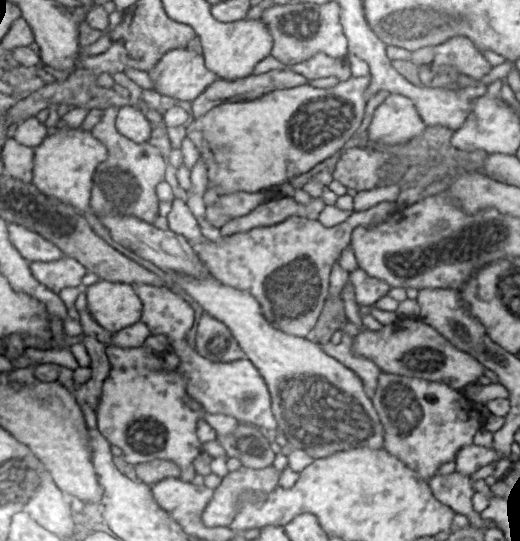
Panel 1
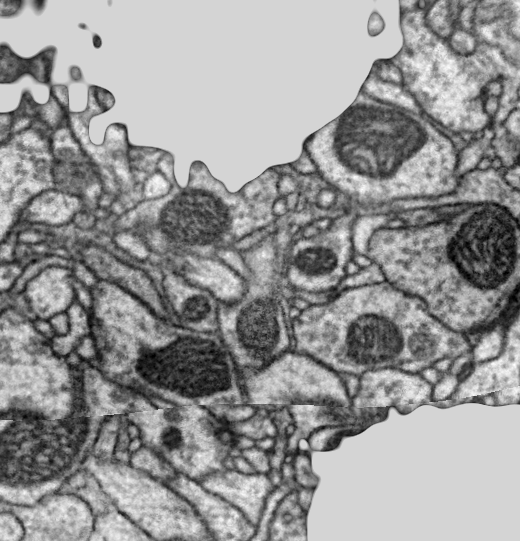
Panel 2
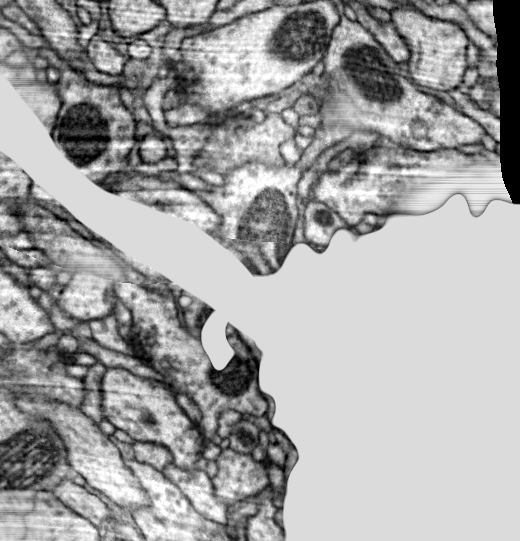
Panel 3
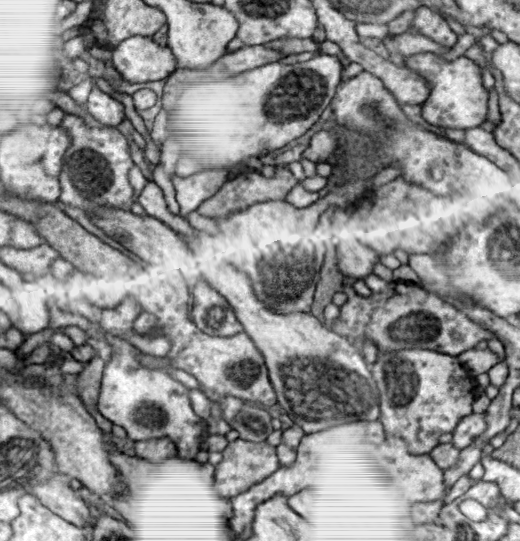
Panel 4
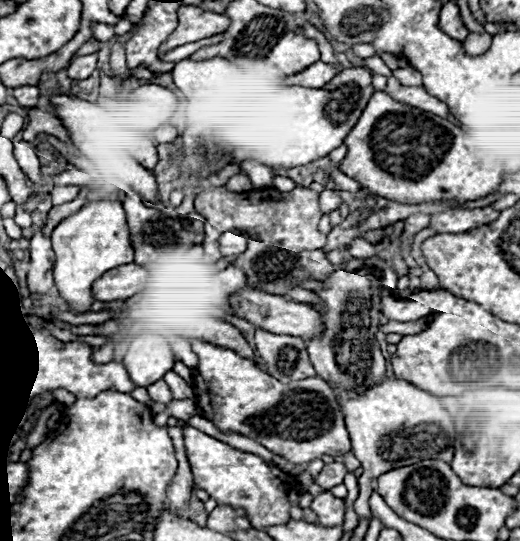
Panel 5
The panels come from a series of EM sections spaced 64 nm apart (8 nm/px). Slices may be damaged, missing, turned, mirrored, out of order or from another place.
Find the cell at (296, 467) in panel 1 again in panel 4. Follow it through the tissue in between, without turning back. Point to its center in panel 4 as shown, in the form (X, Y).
(292, 437)

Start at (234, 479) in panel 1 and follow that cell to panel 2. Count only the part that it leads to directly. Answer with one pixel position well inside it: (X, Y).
(259, 459)

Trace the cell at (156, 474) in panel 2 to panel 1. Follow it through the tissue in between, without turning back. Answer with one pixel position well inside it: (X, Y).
(153, 473)

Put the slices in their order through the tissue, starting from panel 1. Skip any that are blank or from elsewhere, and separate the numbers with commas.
1, 4, 3, 5, 2

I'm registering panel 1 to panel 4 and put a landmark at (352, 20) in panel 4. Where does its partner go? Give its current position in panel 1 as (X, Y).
(386, 44)

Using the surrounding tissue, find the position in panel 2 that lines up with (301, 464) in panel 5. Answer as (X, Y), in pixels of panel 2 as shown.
(232, 412)

